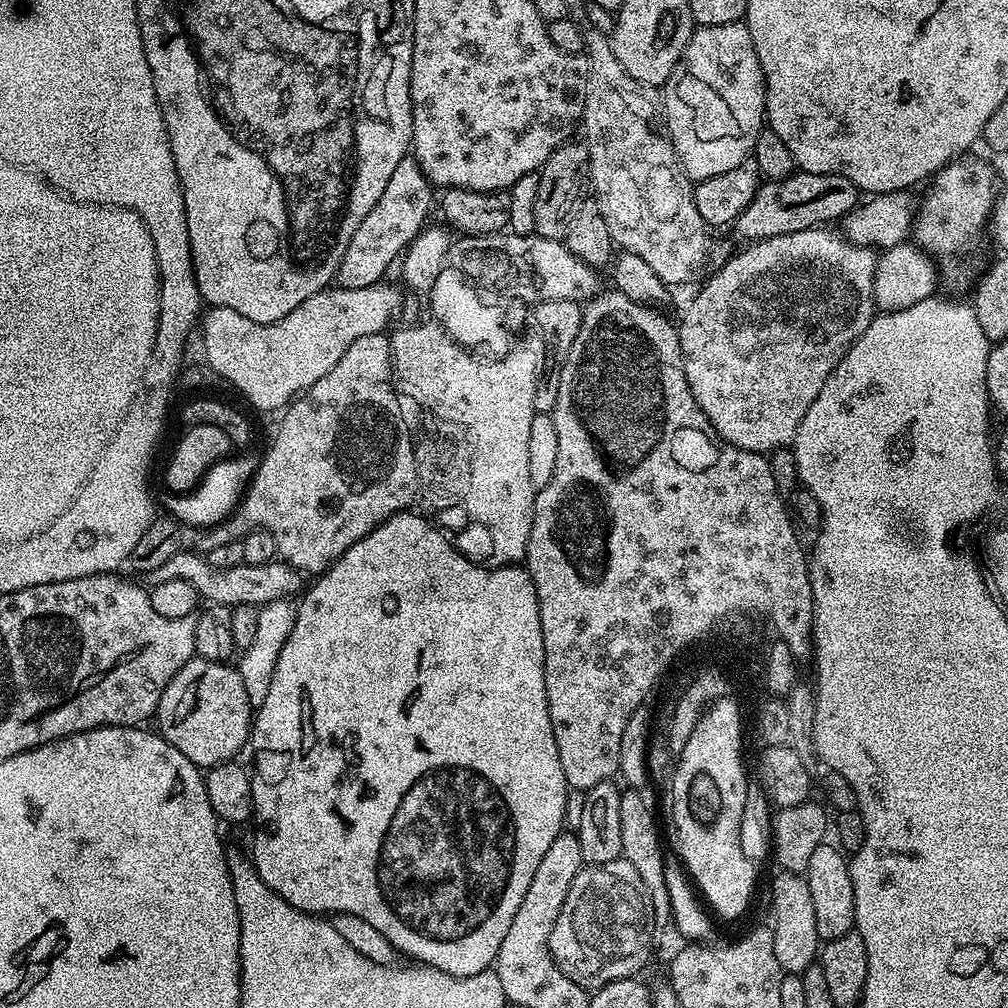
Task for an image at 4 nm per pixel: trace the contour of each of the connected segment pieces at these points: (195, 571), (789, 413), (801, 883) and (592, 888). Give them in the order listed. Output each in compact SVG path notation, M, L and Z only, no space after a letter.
M196 550L176 552L174 558L169 558L163 566L158 566L158 570L149 572L146 576L149 585L170 582L170 578L182 578L182 582L190 582L190 586L194 586L194 590L200 595L201 601L209 605L222 604L231 609L239 605L258 608L271 601L294 598L304 588L304 585L302 586L303 575L296 568L289 567L281 560L268 564L242 563L234 568L215 568L214 565L209 564L207 555Z
M828 226L807 228L781 236L771 236L765 240L757 240L744 246L737 256L732 256L704 285L700 293L688 304L684 317L678 320L680 334L680 353L684 359L686 382L694 394L700 409L710 418L717 437L728 444L747 452L771 454L777 448L788 448L795 441L796 431L806 418L806 410L818 398L818 390L826 382L826 378L838 366L838 362L850 350L850 346L870 326L876 303L874 302L874 270L876 269L877 253L870 248L863 248L844 239L839 231L831 232Z
M777 871L772 880L772 937L774 958L785 974L803 974L817 963L822 941L818 934L818 922L814 922L814 902L810 898L810 886L803 875Z
M621 858L605 864L589 864L580 869L580 873L576 875L574 882L570 882L570 894L566 894L566 902L562 902L562 914L558 914L558 922L554 922L554 930L550 934L550 950L554 962L560 967L562 974L566 974L586 990L595 990L615 980L635 977L639 973L636 971L647 962L648 955L652 952L652 932L655 933L656 931L657 926L652 917L652 899L648 897L646 886L642 886L642 877L638 875L638 870L634 870L634 866L630 866L630 862Z

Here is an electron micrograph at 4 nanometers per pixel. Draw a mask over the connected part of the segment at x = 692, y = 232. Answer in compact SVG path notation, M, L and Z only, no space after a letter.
M588 30L583 35L584 47L588 57L588 77L586 78L586 106L582 117L582 129L584 128L582 140L588 146L588 174L591 191L594 193L595 200L600 203L602 214L606 218L608 227L612 230L613 241L621 249L638 254L638 258L645 260L649 264L650 270L654 270L654 274L658 274L658 278L662 278L664 284L669 286L684 284L687 280L694 279L696 271L703 266L704 246L708 242L708 236L704 233L706 225L702 214L698 214L698 206L694 206L693 181L689 180L688 175L684 173L684 167L678 162L674 146L668 138L666 125L662 119L661 93L653 85L638 82L634 78L630 78L630 74L626 74L626 70L622 70L622 62L618 62L618 57L616 57L612 49L611 39L605 33Z

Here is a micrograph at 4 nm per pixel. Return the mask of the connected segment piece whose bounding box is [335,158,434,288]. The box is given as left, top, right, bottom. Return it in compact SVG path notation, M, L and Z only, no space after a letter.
M406 158L398 162L394 174L390 174L390 182L386 182L386 190L374 202L370 214L362 218L358 230L354 230L354 238L350 238L350 246L346 246L346 254L342 254L342 262L336 271L335 283L342 288L358 288L374 286L385 279L388 267L403 257L407 247L424 231L429 223L428 211L433 211L433 185L424 176L420 164L414 158Z

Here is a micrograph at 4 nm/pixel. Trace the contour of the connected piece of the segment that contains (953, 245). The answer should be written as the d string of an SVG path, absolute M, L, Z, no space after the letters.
M961 155L931 177L929 188L924 192L928 201L921 212L919 209L910 233L917 248L938 259L943 279L944 276L948 280L967 278L968 264L960 259L973 250L973 244L983 232L985 235L998 199L995 170L986 161L972 155Z

